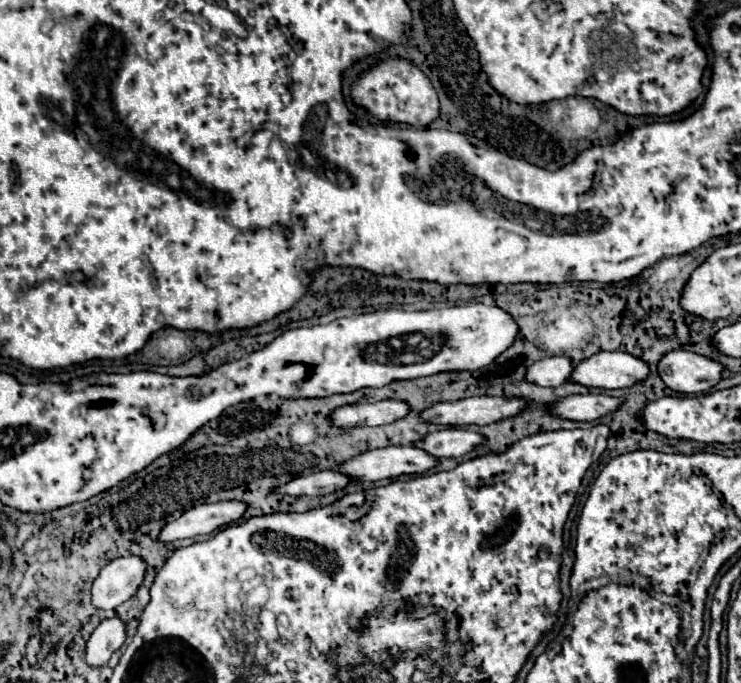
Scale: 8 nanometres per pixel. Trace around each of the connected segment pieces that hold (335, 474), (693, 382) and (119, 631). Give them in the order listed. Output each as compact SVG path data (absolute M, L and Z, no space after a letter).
M320 471L312 475L302 475L280 487L284 495L330 495L338 489L350 485L352 479L340 471Z
M670 351L658 365L662 381L676 393L702 393L722 381L724 365L692 351Z
M120 617L104 619L96 627L86 645L88 663L102 667L104 663L108 663L112 653L124 645L124 641L126 641L126 623Z

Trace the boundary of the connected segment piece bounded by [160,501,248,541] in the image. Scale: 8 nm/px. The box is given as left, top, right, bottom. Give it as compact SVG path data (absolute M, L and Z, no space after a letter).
M218 501L212 505L200 505L186 511L180 519L168 523L160 531L160 539L176 541L196 535L208 535L220 527L238 521L246 513L248 505L244 501Z

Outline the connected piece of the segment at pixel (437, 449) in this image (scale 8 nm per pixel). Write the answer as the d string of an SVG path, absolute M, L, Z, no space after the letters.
M444 429L432 435L426 435L416 447L424 447L434 457L462 457L470 453L474 447L486 443L486 437L468 429Z

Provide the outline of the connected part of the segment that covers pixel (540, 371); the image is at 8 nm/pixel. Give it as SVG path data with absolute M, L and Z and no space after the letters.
M548 357L544 361L534 363L532 367L528 367L528 375L526 379L530 383L542 385L542 387L558 387L566 381L570 381L574 371L574 361L568 357Z

